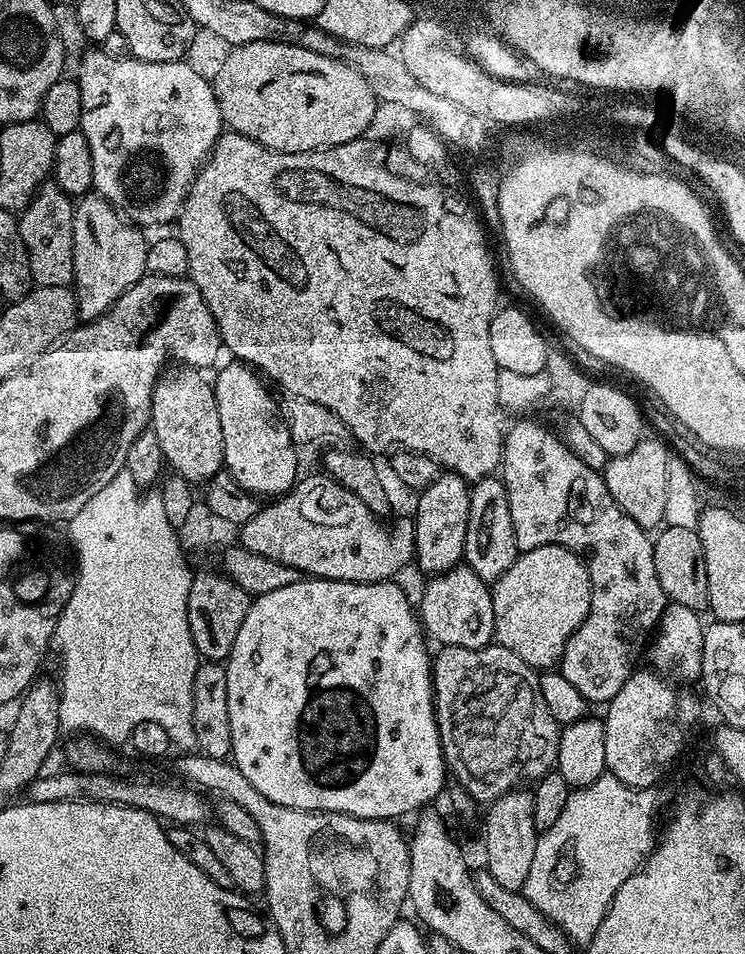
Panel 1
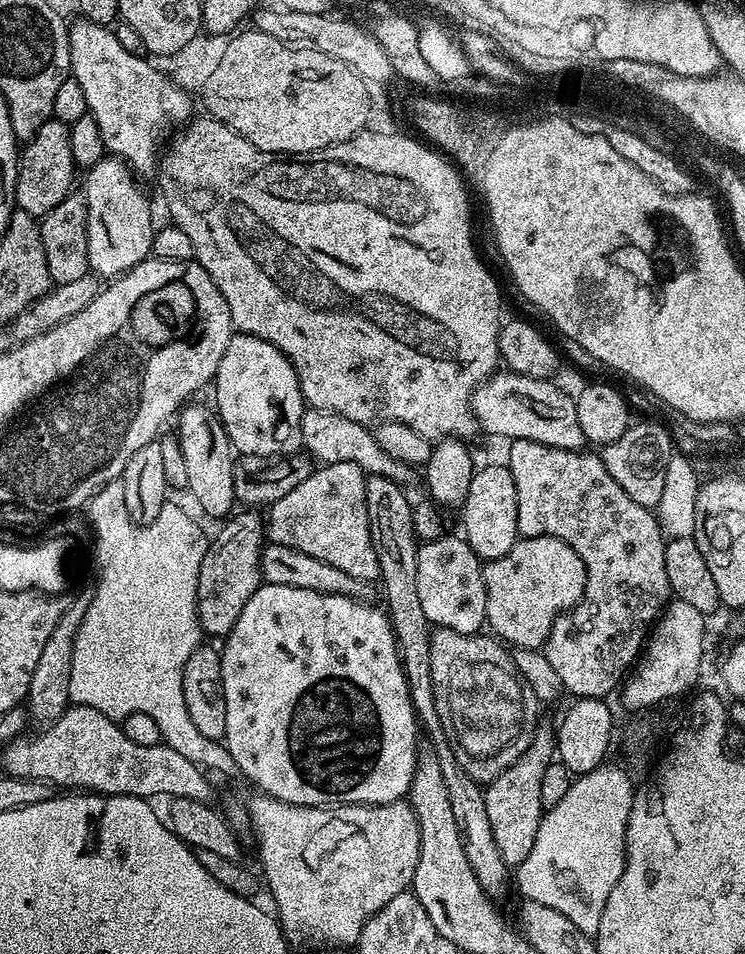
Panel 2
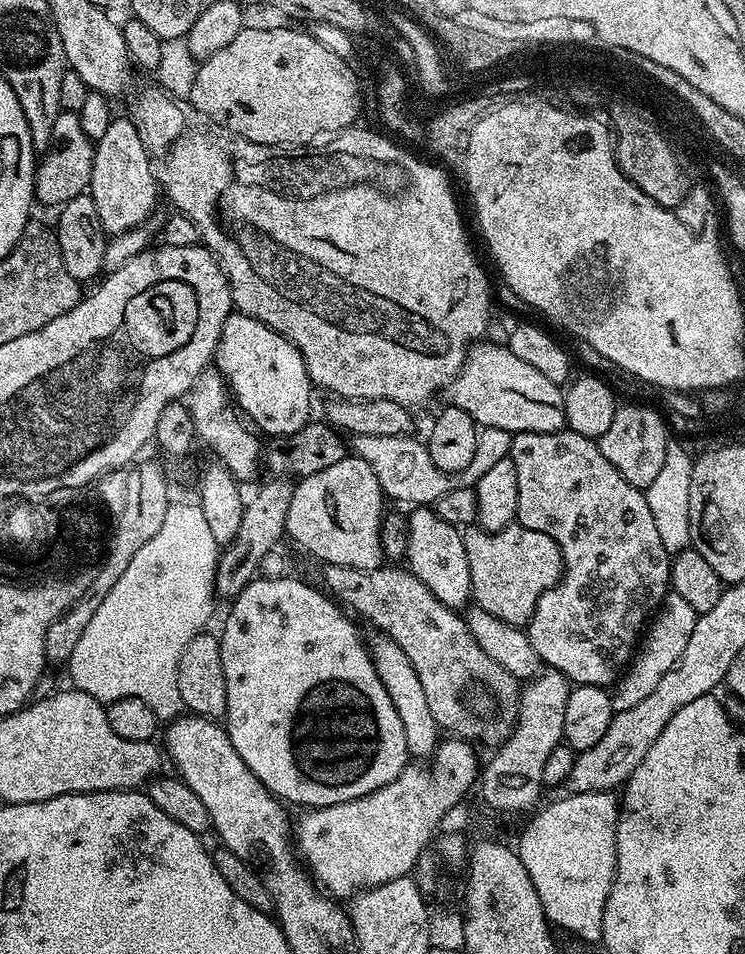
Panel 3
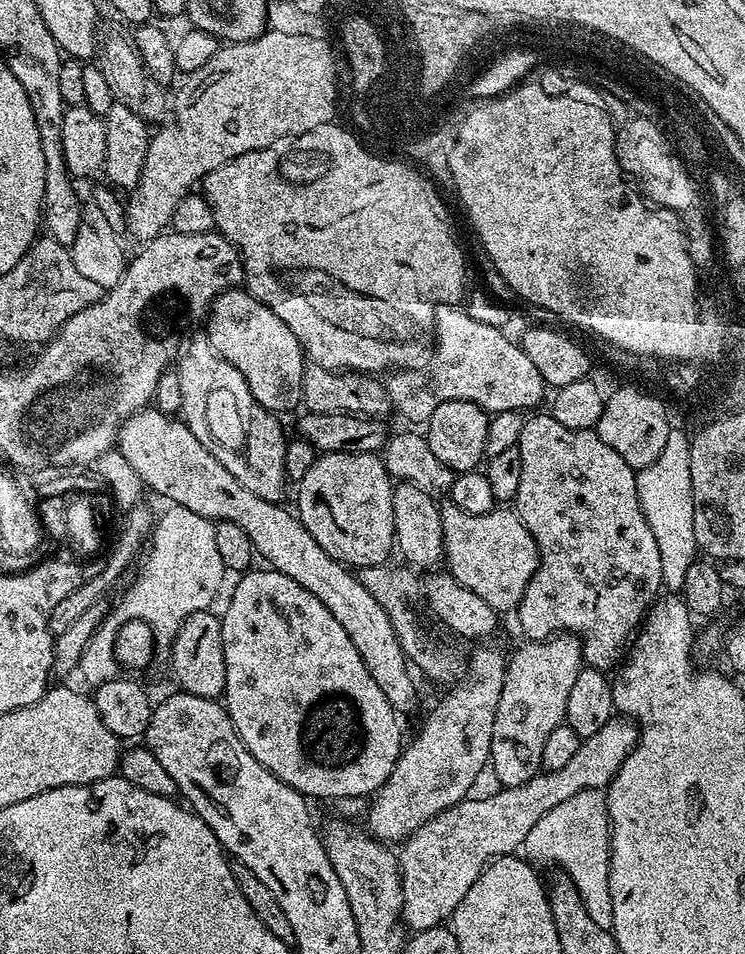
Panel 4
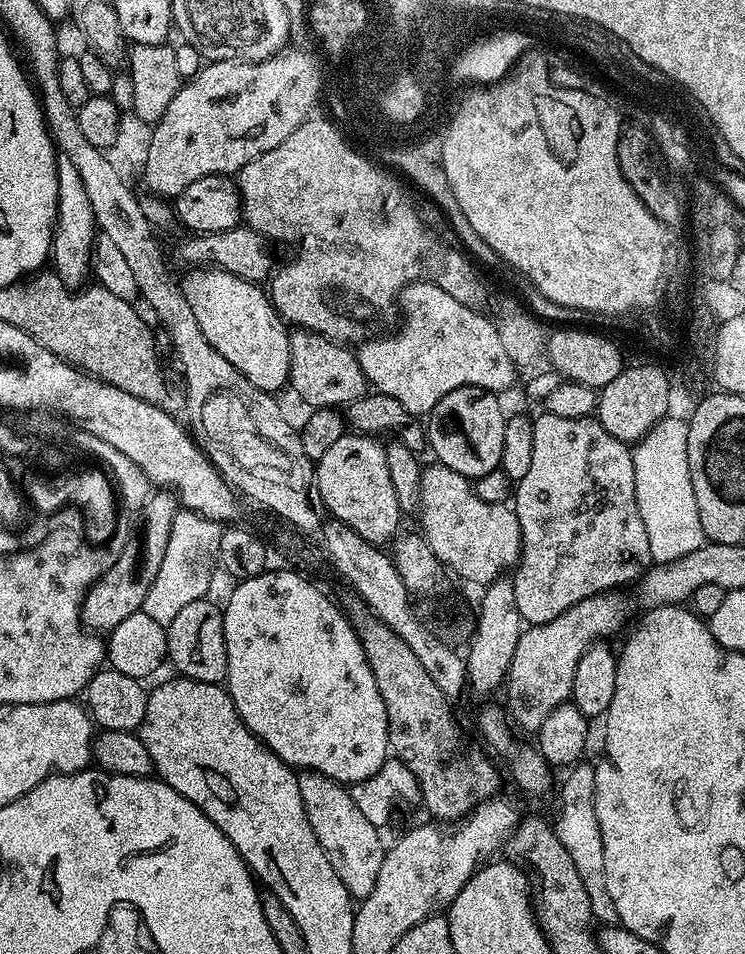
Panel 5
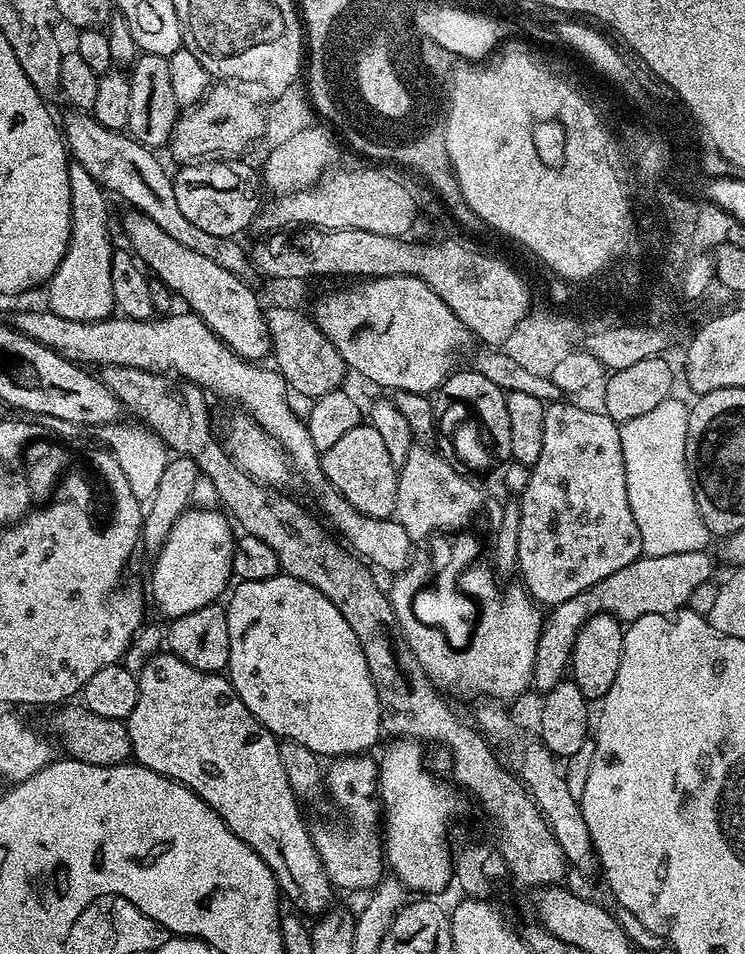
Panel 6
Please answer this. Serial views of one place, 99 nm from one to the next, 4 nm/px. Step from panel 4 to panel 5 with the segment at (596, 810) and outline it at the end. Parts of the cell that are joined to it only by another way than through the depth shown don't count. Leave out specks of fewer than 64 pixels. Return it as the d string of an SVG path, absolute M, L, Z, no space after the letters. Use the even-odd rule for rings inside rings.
M577 762L567 769L564 785L560 788L560 813L554 819L554 827L562 846L570 850L570 858L574 858L574 866L578 866L578 874L582 874L582 882L586 886L586 894L590 894L590 906L593 917L601 925L616 926L620 924L618 910L614 910L614 898L606 890L606 862L602 850L602 830L598 826L598 818L594 810L594 774L595 767L590 763Z

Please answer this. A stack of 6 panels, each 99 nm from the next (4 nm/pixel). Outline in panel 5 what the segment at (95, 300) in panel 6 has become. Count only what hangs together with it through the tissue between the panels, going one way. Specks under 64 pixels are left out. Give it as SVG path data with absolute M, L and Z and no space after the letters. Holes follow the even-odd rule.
M62 154L57 155L56 169L58 170L58 206L56 207L56 229L52 232L50 264L56 275L62 278L65 286L76 290L85 283L84 279L89 279L92 249L96 247L98 229L94 218L94 206L90 206L86 186L82 186L82 178L78 175L74 162L70 162L70 158Z

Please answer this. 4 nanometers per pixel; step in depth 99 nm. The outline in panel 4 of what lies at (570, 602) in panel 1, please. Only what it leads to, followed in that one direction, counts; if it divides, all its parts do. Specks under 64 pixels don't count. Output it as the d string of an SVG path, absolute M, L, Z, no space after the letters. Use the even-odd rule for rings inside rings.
M440 504L444 560L447 571L462 586L474 590L482 602L497 612L513 611L519 604L530 578L540 564L540 551L526 526L515 511L493 510L486 514L463 512L456 504Z

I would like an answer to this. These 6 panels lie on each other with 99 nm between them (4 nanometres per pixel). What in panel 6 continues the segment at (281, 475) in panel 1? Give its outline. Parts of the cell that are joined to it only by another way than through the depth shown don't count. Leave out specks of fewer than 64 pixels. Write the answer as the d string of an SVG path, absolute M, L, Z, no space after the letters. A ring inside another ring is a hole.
M128 210L124 216L124 236L128 239L127 247L137 261L153 277L157 276L170 291L185 300L187 307L202 322L206 322L216 336L230 350L234 350L244 360L263 361L272 350L272 339L268 336L268 317L265 309L260 309L260 300L256 297L256 288L242 282L222 270L218 262L210 262L203 254L174 242L158 222L137 210Z

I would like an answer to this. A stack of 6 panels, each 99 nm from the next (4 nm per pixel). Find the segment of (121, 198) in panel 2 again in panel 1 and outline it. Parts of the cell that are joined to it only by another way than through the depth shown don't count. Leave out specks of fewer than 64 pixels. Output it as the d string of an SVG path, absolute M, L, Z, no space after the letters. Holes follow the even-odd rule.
M89 194L74 204L74 291L81 321L97 320L130 286L148 272L146 254L149 241L137 225L113 208L109 200Z

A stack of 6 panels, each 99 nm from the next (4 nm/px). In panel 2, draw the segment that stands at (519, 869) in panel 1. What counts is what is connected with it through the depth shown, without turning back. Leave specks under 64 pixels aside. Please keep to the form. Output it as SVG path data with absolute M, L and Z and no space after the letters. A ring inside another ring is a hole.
M537 727L530 746L526 746L514 766L502 770L502 774L498 774L498 778L491 780L484 788L490 834L494 834L494 846L498 846L498 854L502 854L502 862L509 869L514 870L526 862L526 854L530 854L534 838L538 838L540 819L546 811L542 806L542 774L546 774L546 766L553 763L555 756L556 738L553 729Z

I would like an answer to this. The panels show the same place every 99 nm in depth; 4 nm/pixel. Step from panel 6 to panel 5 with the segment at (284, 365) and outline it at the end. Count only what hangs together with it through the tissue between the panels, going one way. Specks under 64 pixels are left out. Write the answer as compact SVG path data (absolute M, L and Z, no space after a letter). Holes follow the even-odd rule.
M296 330L290 335L290 374L288 375L290 388L293 388L306 403L312 404L313 409L335 408L353 404L358 398L362 398L369 391L368 379L360 365L360 357L351 347L337 344L335 340L327 340L326 337L316 332Z

